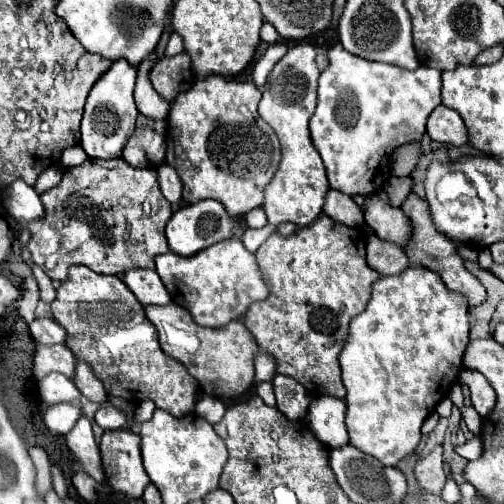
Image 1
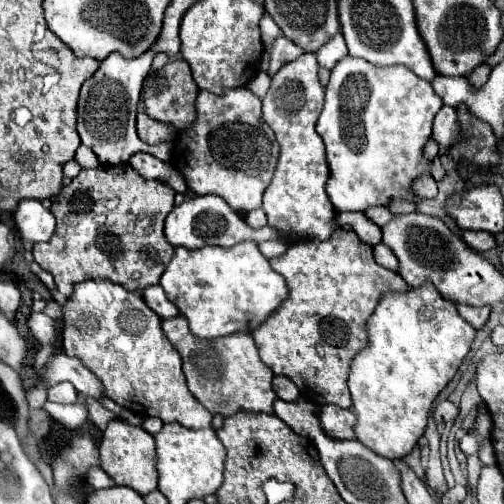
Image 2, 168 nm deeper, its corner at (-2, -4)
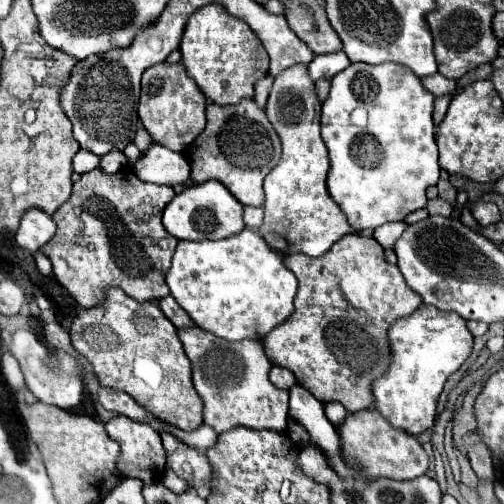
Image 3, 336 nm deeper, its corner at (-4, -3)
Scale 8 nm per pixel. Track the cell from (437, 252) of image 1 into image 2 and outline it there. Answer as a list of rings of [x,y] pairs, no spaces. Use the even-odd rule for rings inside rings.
[[[458,304],[456,308],[458,308],[458,312],[464,316],[464,320],[470,322],[476,330],[484,328],[484,324],[486,324],[486,320],[488,320],[488,316],[490,316],[490,308],[486,308],[486,306],[484,306],[484,308],[470,308],[470,306]]]

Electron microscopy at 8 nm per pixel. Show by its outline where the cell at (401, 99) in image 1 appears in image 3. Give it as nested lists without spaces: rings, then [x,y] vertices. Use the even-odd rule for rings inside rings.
[[[352,63],[332,79],[330,95],[322,103],[320,115],[321,136],[330,153],[328,191],[356,231],[402,221],[408,213],[426,205],[426,189],[440,179],[432,125],[434,99],[436,97],[422,85],[420,77],[412,75],[412,71],[400,63]]]

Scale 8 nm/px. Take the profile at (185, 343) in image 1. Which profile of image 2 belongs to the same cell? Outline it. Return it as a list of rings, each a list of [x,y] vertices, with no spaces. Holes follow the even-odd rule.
[[[184,316],[162,320],[162,330],[182,356],[184,374],[186,374],[192,396],[212,416],[220,414],[222,418],[230,418],[232,414],[238,414],[238,412],[274,414],[274,408],[272,408],[276,400],[276,392],[272,390],[274,374],[260,360],[256,344],[250,334],[238,332],[226,338],[216,338],[214,342],[202,340],[190,332],[188,320]]]

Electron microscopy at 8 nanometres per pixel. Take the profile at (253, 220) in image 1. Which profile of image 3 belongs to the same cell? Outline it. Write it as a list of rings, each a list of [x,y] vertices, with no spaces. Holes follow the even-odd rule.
[[[244,207],[244,223],[250,229],[258,229],[264,221],[264,207]]]

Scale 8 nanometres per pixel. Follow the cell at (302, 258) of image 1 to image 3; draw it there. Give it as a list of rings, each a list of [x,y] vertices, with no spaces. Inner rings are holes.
[[[356,233],[344,235],[320,257],[308,257],[304,253],[286,255],[284,265],[298,279],[298,295],[294,299],[292,317],[262,339],[266,357],[272,365],[290,369],[298,385],[308,389],[322,403],[338,401],[350,413],[372,407],[372,379],[378,379],[388,367],[388,327],[394,319],[416,311],[422,305],[420,295],[406,285],[400,269],[384,259],[384,249],[374,237]]]

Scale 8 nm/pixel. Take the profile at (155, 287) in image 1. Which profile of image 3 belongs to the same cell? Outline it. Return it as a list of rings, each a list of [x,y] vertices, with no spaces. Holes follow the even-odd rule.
[[[168,295],[168,297],[162,297],[160,301],[158,301],[158,305],[160,305],[160,309],[162,309],[162,313],[178,327],[178,329],[182,329],[182,327],[192,327],[194,323],[192,323],[192,319],[188,317],[188,313],[172,299],[172,295]]]

